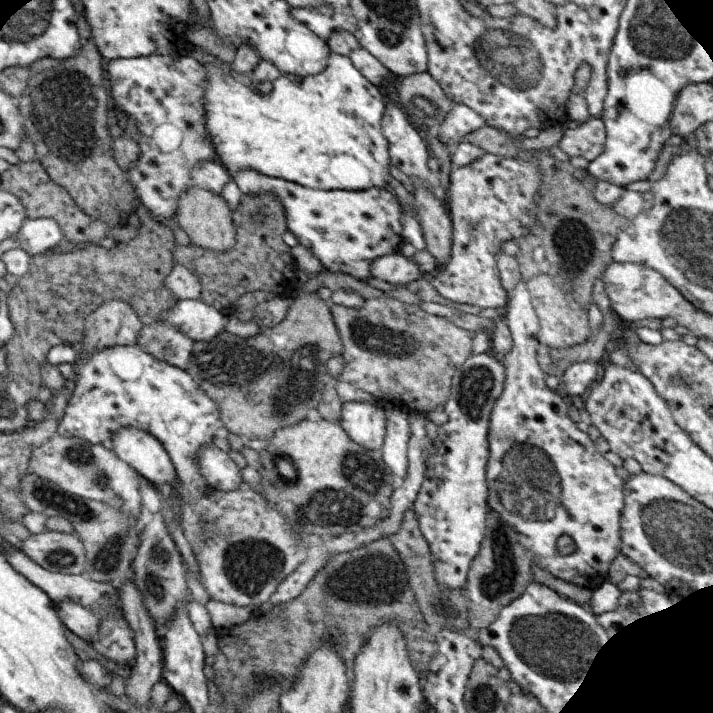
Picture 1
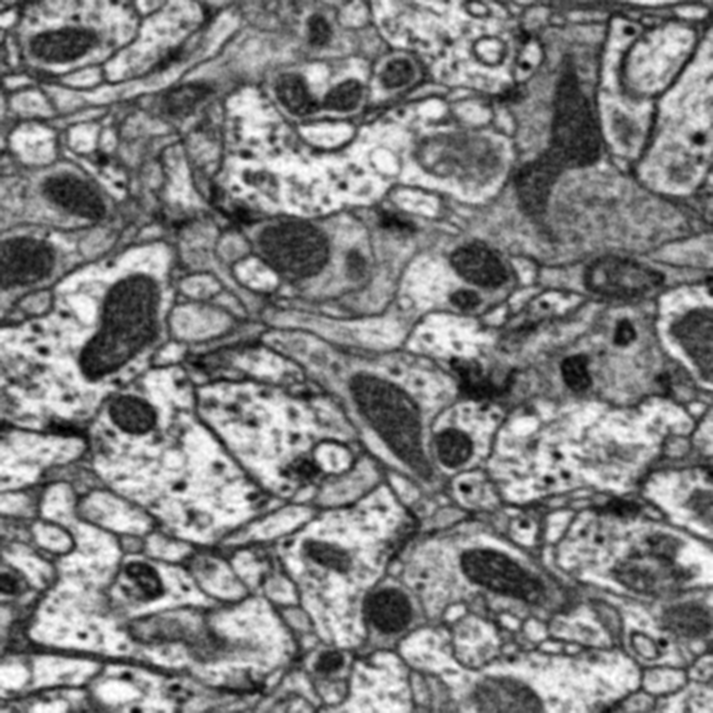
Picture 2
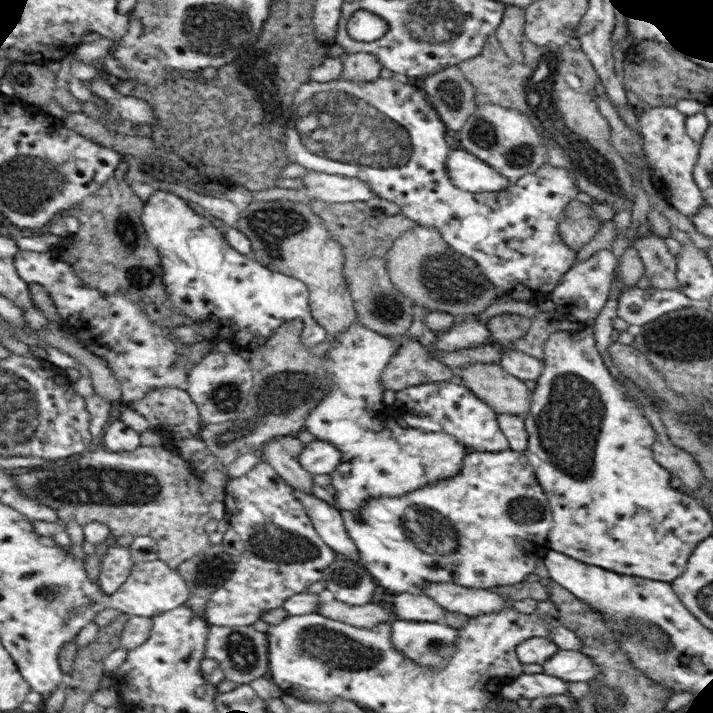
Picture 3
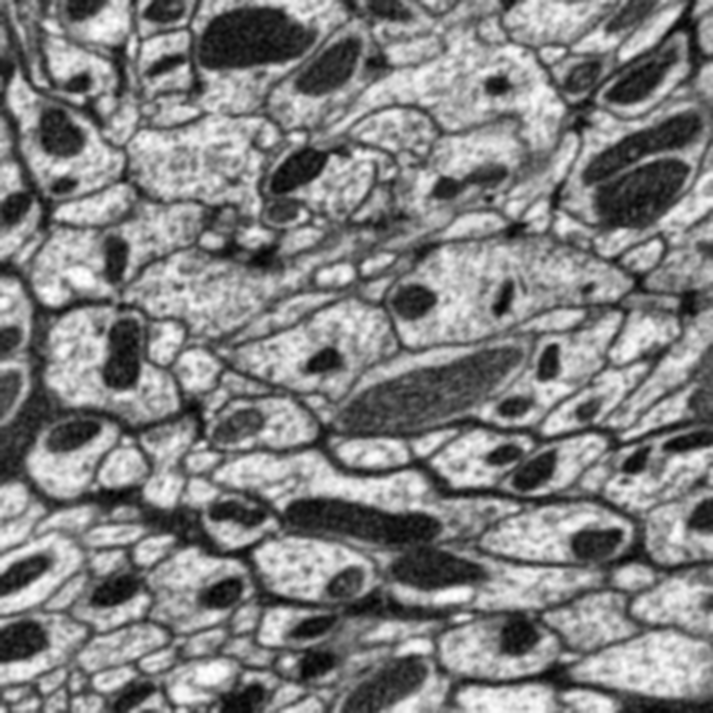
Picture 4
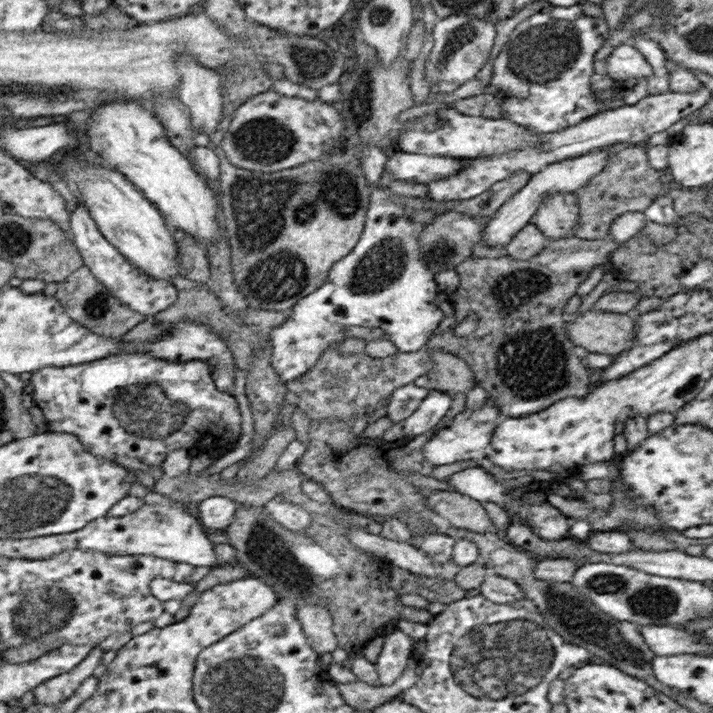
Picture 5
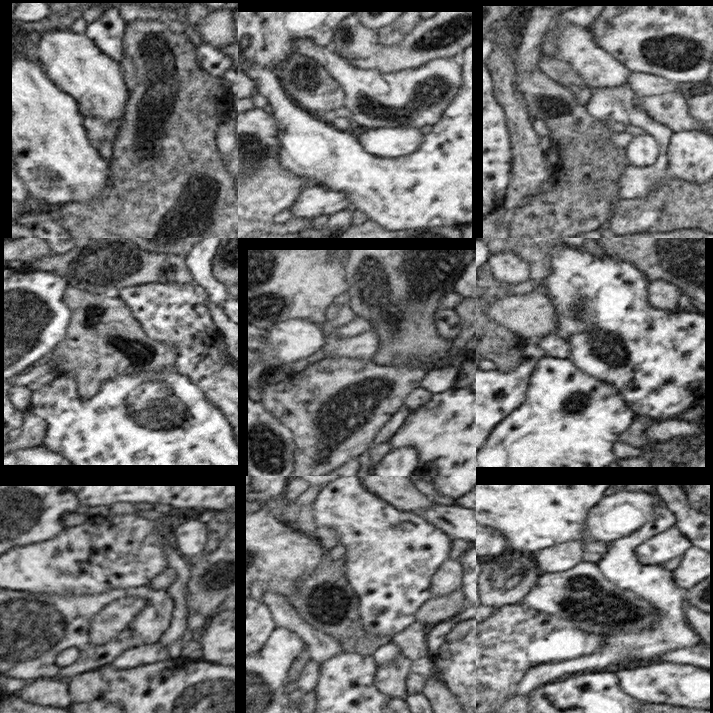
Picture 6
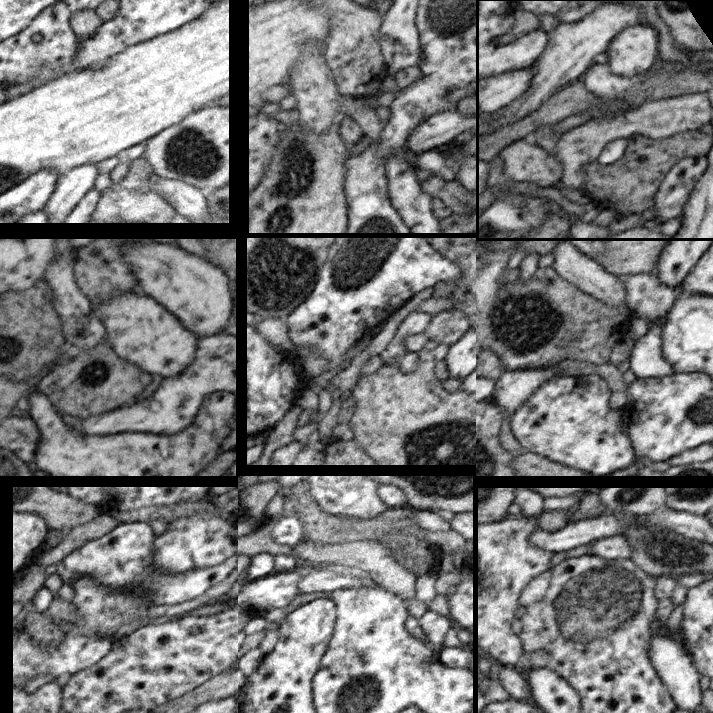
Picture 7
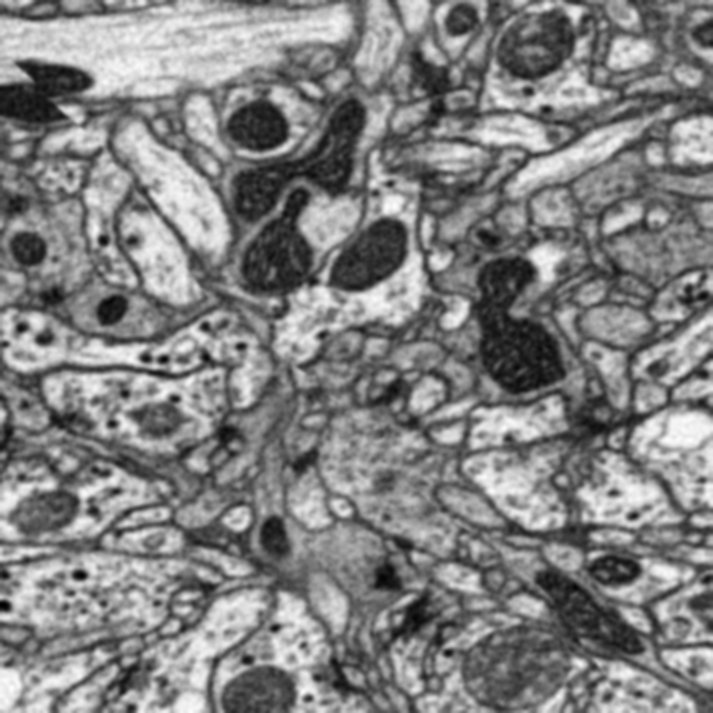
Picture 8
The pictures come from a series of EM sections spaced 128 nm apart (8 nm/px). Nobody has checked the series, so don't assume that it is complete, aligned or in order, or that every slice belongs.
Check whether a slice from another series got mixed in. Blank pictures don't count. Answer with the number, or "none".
4

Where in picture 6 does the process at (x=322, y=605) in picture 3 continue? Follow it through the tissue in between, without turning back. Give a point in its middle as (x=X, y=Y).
(x=505, y=581)

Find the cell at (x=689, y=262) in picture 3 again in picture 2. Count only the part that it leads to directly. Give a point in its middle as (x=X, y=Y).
(x=84, y=138)

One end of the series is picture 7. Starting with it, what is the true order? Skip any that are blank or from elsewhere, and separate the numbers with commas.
7, 8, 5, 1, 6, 2, 3

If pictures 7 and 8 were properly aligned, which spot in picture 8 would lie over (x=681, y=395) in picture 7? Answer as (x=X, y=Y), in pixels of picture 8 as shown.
(x=643, y=482)

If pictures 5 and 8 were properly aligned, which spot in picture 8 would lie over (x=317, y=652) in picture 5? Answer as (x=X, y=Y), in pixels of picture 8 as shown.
(x=327, y=662)

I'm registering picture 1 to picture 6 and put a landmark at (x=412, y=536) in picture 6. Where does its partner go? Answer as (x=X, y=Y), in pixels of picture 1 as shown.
(x=469, y=208)

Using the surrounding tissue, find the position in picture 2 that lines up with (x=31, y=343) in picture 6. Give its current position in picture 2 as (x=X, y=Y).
(x=685, y=354)

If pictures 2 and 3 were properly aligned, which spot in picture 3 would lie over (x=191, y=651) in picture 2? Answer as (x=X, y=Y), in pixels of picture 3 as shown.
(x=369, y=694)

